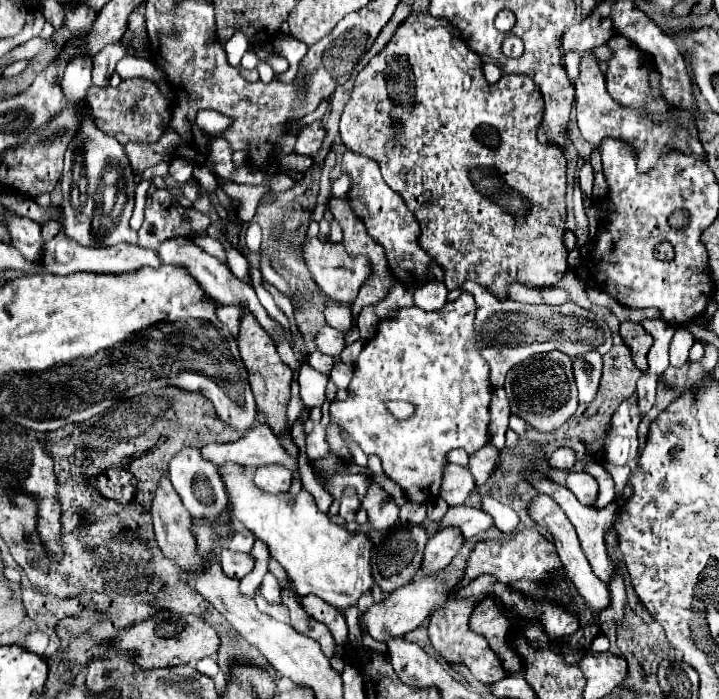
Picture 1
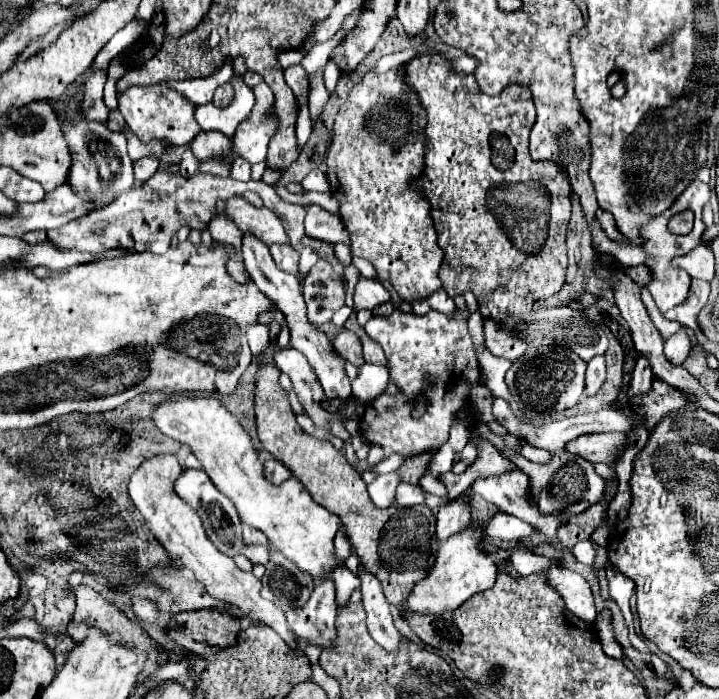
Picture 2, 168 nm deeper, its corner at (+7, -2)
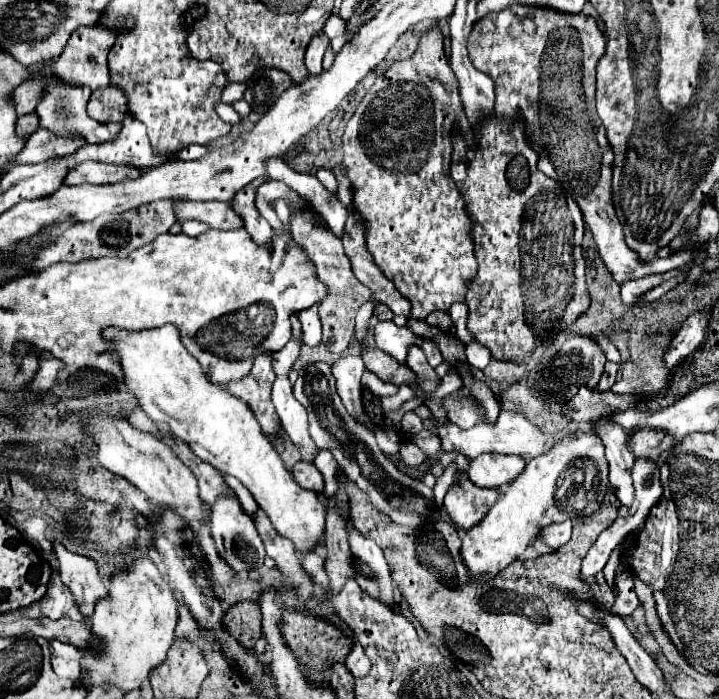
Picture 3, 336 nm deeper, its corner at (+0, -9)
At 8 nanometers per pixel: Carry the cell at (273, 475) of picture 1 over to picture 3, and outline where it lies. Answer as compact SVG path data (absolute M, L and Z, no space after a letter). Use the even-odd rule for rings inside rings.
M298 461L294 467L290 467L290 473L302 489L310 489L310 491L316 491L316 493L320 493L324 489L322 473L314 467L314 463Z

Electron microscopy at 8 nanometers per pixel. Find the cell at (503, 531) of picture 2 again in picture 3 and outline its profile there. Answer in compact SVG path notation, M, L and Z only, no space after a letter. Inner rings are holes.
M564 521L564 523L548 525L546 529L542 529L542 533L538 535L538 539L542 543L546 543L548 547L558 549L558 547L562 547L570 539L570 533L572 533L572 521Z

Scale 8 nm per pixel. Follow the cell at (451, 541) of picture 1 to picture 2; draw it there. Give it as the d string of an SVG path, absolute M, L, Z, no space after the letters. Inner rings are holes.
M465 496L449 500L437 512L437 540L447 540L471 520L471 504Z

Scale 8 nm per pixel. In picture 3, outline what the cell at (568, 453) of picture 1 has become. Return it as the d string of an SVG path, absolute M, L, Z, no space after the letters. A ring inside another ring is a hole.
M652 429L634 431L628 437L626 443L628 443L628 449L634 455L634 461L642 459L642 457L656 461L664 451L674 447L674 439L672 437L668 437L668 435L660 433L660 431L652 431Z

